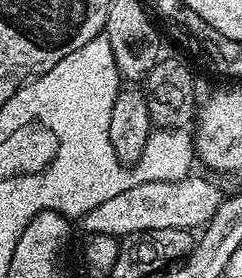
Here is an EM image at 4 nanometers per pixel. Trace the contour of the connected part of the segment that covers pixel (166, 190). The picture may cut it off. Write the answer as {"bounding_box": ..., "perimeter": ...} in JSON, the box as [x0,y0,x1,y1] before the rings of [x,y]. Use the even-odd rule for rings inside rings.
{"bounding_box":[78,175,222,239],"perimeter":[[[189,175],[177,181],[143,181],[132,185],[119,195],[106,199],[106,203],[86,211],[84,216],[79,218],[78,225],[85,229],[85,234],[105,233],[117,239],[126,238],[131,233],[158,231],[166,227],[199,230],[207,226],[214,211],[218,211],[222,192],[220,193],[214,182],[196,176]]]}

